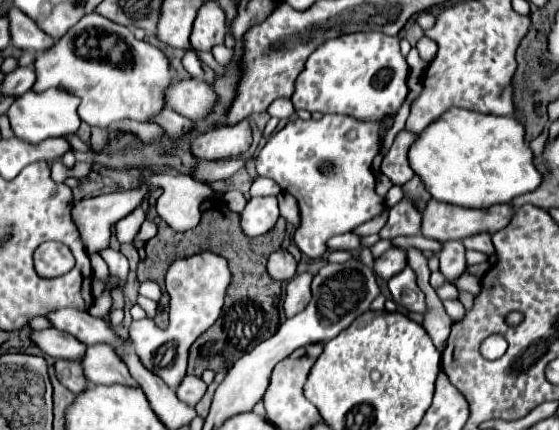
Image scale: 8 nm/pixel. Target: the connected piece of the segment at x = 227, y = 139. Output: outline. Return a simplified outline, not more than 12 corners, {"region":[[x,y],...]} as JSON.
{"region":[[250,122],[198,136],[190,152],[204,160],[240,158],[252,144]]}

